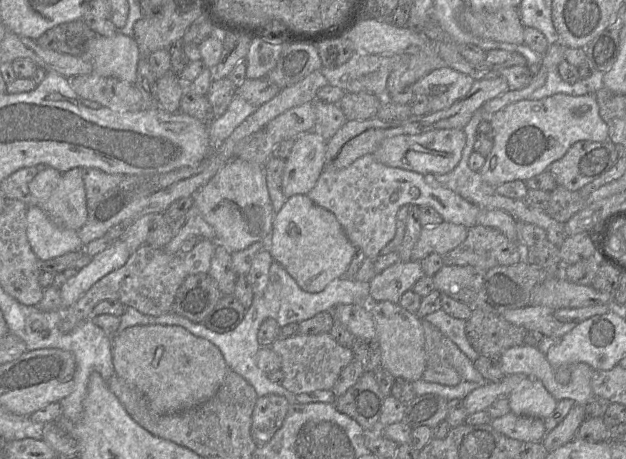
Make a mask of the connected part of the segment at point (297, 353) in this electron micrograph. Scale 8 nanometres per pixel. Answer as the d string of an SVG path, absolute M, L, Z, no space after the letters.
M330 333L296 334L290 338L276 339L270 348L281 358L280 370L284 374L281 385L294 395L332 390L343 368L354 361L352 349L340 345Z

